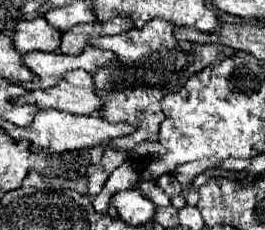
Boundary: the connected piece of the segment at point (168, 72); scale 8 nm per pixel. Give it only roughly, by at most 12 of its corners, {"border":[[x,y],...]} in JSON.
{"border":[[150,20],[94,38],[118,60],[94,76],[108,122],[136,124],[106,148],[158,140],[160,100],[210,64],[210,44]]}

